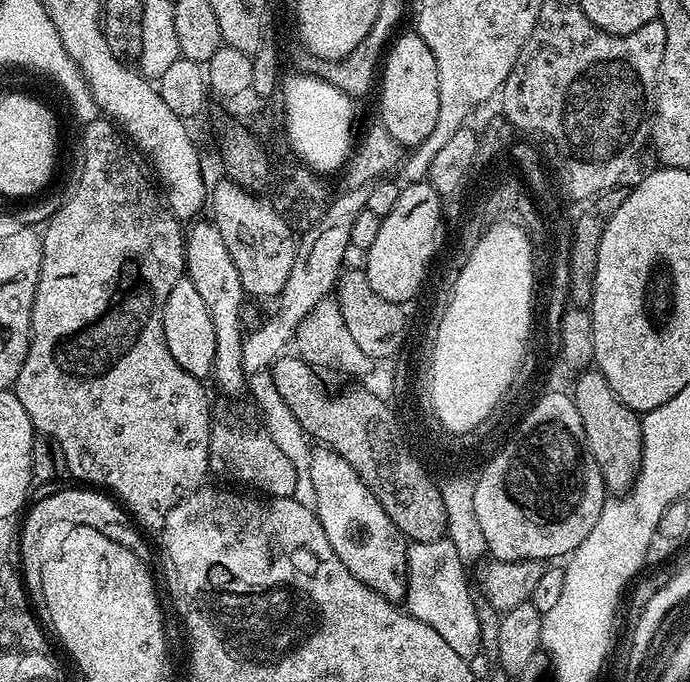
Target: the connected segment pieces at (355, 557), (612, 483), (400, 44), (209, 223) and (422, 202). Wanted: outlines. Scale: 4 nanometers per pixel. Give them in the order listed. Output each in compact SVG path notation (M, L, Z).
M327 446L312 449L310 482L314 482L315 514L342 566L346 566L358 582L373 588L379 596L393 602L403 601L408 574L408 544L398 526L394 526L390 514L382 510L382 502L378 502L366 482L358 478L354 468Z
M599 370L581 371L575 377L574 383L571 385L570 395L574 406L578 406L578 418L582 418L586 446L594 462L598 462L604 487L612 494L627 493L640 472L642 462L641 417L617 398L614 390L610 390L610 382L606 382Z
M415 30L399 36L391 41L382 60L382 79L378 84L379 123L401 149L414 150L423 140L430 138L430 130L434 130L438 122L438 62L434 62L430 46L422 42Z
M211 219L199 220L191 225L192 229L187 229L184 238L186 279L194 282L210 314L210 322L214 322L214 362L211 379L216 380L217 386L226 395L232 396L235 392L243 393L246 388L246 373L242 366L242 342L246 332L245 329L240 329L240 311L244 308L246 293L242 278L238 278L238 266L234 266L234 258L230 258L230 250L226 250L226 242L222 242L222 234L216 229L215 223Z
M427 182L401 187L398 202L394 202L394 210L382 217L378 238L374 238L374 246L370 246L364 256L369 262L373 290L380 297L400 300L415 291L425 261L428 260L428 253L432 251L436 223L442 217L440 204L442 197Z

